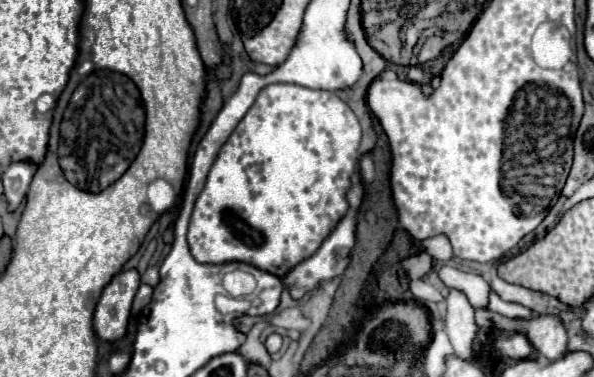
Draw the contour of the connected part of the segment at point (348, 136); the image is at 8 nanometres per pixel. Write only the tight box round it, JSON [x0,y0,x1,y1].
[189,83,361,277]

